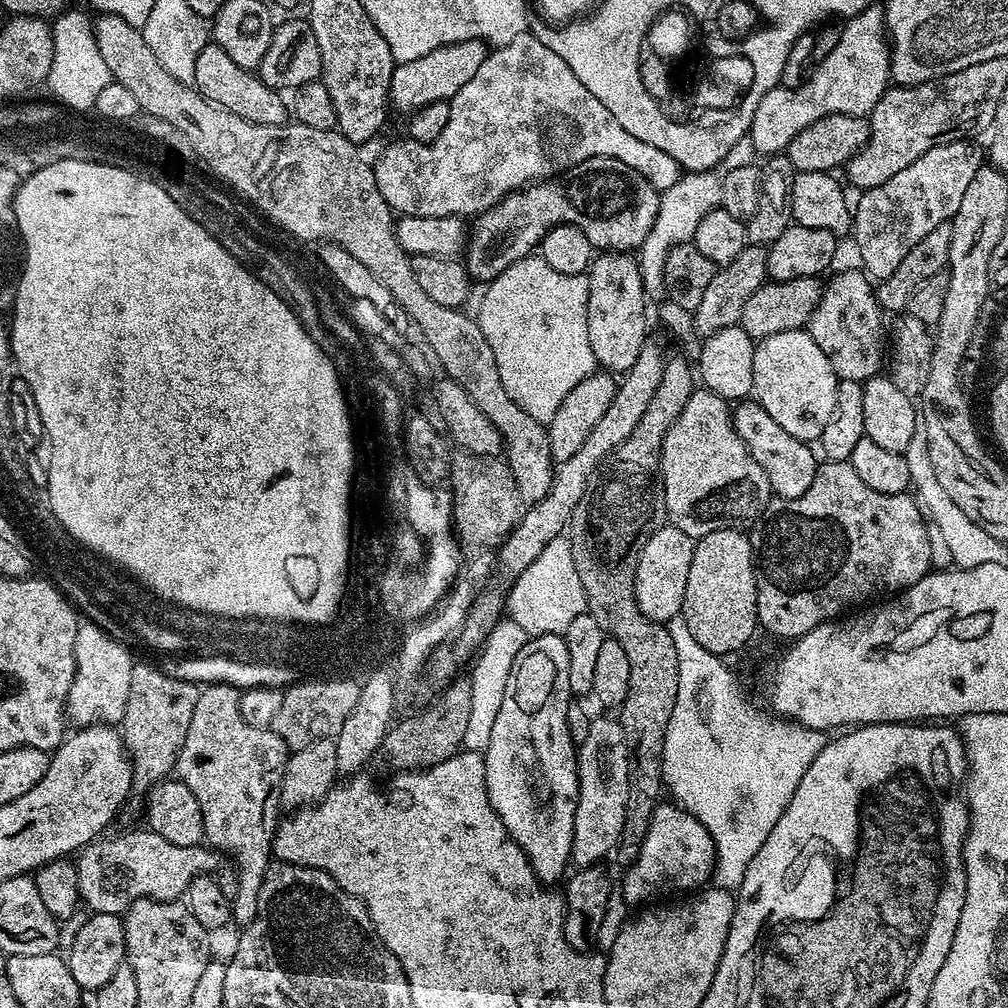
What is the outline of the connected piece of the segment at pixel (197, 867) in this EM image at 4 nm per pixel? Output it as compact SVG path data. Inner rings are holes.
M147 830L124 832L113 840L104 839L97 838L81 848L74 860L80 899L89 913L120 916L139 900L179 901L194 878L215 873L222 864L221 857L211 847L174 846L174 842L166 842L162 834Z

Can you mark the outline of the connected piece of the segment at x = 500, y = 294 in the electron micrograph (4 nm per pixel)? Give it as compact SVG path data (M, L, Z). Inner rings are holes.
M539 254L523 256L514 262L498 278L487 281L484 297L480 300L480 329L494 350L494 362L498 362L498 374L502 374L502 386L514 398L530 418L547 425L554 418L554 410L562 406L562 398L582 382L591 372L597 371L594 350L590 348L590 334L586 326L588 317L588 277L562 274L550 266Z

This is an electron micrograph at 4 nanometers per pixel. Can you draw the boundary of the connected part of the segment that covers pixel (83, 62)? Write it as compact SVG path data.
M68 8L55 17L51 25L54 38L54 59L46 86L64 105L76 110L88 109L89 111L95 105L99 91L112 80L106 62L98 51L91 15Z

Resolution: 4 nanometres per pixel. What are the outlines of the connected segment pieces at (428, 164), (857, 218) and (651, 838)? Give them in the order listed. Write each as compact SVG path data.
M535 34L519 36L514 42L489 51L474 78L454 94L450 101L450 122L446 122L446 130L438 134L435 142L419 144L411 138L403 139L386 145L384 153L374 160L378 190L393 213L400 216L475 218L516 189L567 173L577 164L599 156L626 162L630 170L638 170L661 194L674 186L682 174L680 164L666 150L658 150L658 146L650 146L650 142L642 142L642 138L634 138L634 134L622 130L618 118L578 82L578 74Z
M971 139L935 144L930 150L926 150L926 154L922 154L922 158L918 158L918 162L910 162L906 170L894 174L890 182L863 189L860 200L854 206L850 229L850 236L856 239L856 248L860 251L859 263L863 271L876 282L890 278L890 274L898 270L898 262L902 262L902 258L906 258L911 248L918 246L918 242L922 242L922 238L926 238L926 234L930 234L934 226L942 226L951 221L958 206L962 206L962 198L966 195L974 174L978 174L978 170L985 167L985 164L985 149L979 148Z
M657 803L654 818L650 818L650 830L646 830L646 842L642 842L638 858L623 873L622 895L629 906L647 905L671 892L688 894L703 889L713 879L716 871L716 843L706 826L702 826L698 818L694 818L679 804L664 803Z

